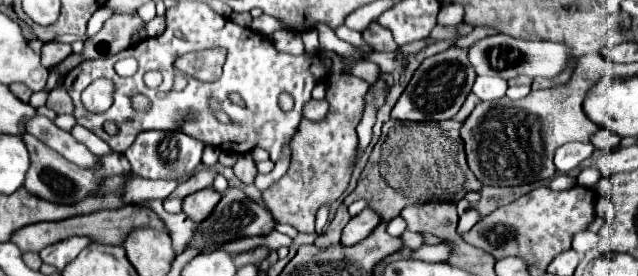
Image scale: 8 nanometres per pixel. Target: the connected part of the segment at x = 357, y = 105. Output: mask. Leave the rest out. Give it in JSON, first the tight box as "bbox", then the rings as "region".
{"bbox":[264,74,368,233],"region":[[[334,74],[328,78],[326,82],[326,102],[330,106],[328,114],[324,120],[320,122],[310,122],[310,120],[302,120],[298,130],[294,132],[292,138],[292,164],[290,170],[278,180],[274,182],[274,186],[270,186],[270,190],[264,190],[264,204],[268,206],[268,210],[274,214],[274,218],[278,218],[278,222],[290,224],[299,232],[314,233],[314,220],[316,220],[316,212],[320,206],[330,206],[346,188],[348,188],[348,172],[354,170],[354,160],[356,160],[356,152],[358,152],[358,136],[356,136],[356,126],[362,118],[362,110],[364,110],[364,94],[368,92],[368,82],[354,78],[350,74]]]}

